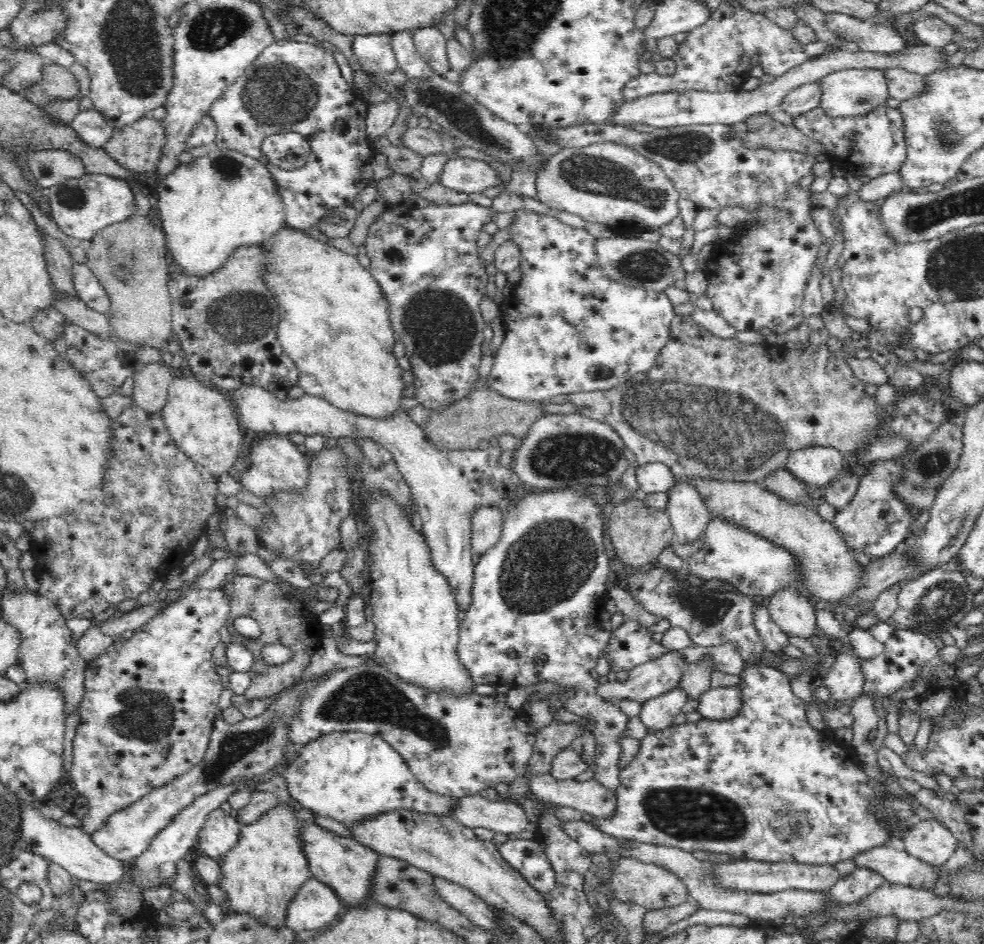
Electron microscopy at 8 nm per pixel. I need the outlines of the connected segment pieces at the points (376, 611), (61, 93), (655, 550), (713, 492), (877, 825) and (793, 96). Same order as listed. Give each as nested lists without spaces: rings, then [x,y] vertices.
[[[381,497],[370,508],[376,534],[374,540],[369,540],[372,544],[366,547],[374,555],[371,576],[368,579],[372,585],[369,617],[375,626],[373,640],[376,642],[373,662],[395,674],[402,682],[430,694],[451,694],[454,698],[476,694],[474,677],[458,653],[461,624],[457,617],[458,607],[450,587],[433,566],[430,549],[424,537],[414,530],[410,521],[404,521],[404,515],[390,499]]]
[[[51,63],[46,66],[46,78],[43,80],[44,93],[54,99],[70,100],[80,94],[80,82],[66,67]]]
[[[630,500],[613,509],[605,514],[604,533],[614,546],[616,558],[627,568],[636,568],[636,570],[645,570],[655,566],[658,557],[668,546],[671,546],[672,540],[675,540],[670,514],[666,509],[654,508],[640,500]]]
[[[700,475],[687,476],[684,481],[702,498],[712,518],[741,527],[759,537],[768,537],[770,541],[786,545],[804,557],[802,572],[805,572],[806,589],[815,602],[824,605],[836,602],[858,586],[862,566],[854,560],[834,524],[823,520],[812,505],[799,504],[754,482],[718,480]]]
[[[768,663],[748,666],[742,672],[742,680],[738,684],[744,691],[746,706],[740,716],[734,720],[710,720],[702,717],[697,722],[685,722],[672,725],[663,732],[651,732],[642,736],[636,755],[621,769],[621,785],[617,790],[616,816],[612,820],[597,820],[593,826],[613,837],[624,837],[659,844],[673,846],[689,851],[705,850],[717,854],[736,856],[733,859],[764,860],[770,862],[796,861],[808,864],[836,863],[848,860],[855,852],[874,848],[875,846],[892,845],[897,836],[896,820],[882,812],[880,808],[892,802],[886,782],[870,776],[866,772],[866,763],[858,759],[851,744],[839,743],[832,729],[816,731],[807,722],[806,705],[800,700],[790,686],[790,676]]]
[[[804,83],[791,88],[776,107],[792,119],[815,110],[818,106],[819,90],[813,83]]]

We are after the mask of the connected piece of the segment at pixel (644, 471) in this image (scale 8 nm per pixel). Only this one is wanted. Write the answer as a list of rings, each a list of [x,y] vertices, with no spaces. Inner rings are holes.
[[[659,461],[637,465],[637,476],[641,491],[648,495],[656,492],[671,492],[679,482],[672,468]]]

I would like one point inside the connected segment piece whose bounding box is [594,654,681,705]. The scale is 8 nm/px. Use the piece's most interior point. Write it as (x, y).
(653, 679)

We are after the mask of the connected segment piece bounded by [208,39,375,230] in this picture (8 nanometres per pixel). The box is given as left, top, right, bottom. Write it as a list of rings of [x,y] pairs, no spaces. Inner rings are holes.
[[[285,39],[277,42],[275,41],[271,46],[268,46],[263,51],[263,54],[260,57],[254,60],[254,62],[247,68],[244,75],[239,76],[232,84],[230,84],[230,86],[224,89],[224,92],[211,105],[208,115],[212,120],[214,120],[214,123],[217,126],[217,136],[213,146],[218,148],[238,149],[258,160],[265,161],[266,165],[268,165],[268,168],[274,175],[274,179],[277,180],[278,191],[282,193],[282,200],[285,204],[286,225],[302,230],[315,227],[318,225],[318,222],[320,222],[320,220],[322,220],[322,218],[330,212],[330,210],[334,210],[334,208],[338,208],[338,206],[354,206],[354,204],[356,204],[356,200],[358,200],[358,196],[360,196],[364,190],[368,190],[372,184],[375,184],[375,181],[369,173],[369,169],[365,163],[367,158],[372,156],[372,152],[375,151],[374,141],[368,138],[368,104],[359,92],[353,90],[351,87],[348,87],[348,83],[346,83],[344,77],[340,74],[340,68],[338,67],[338,63],[334,60],[331,48],[316,47],[308,43],[296,42],[296,40]],[[284,132],[297,132],[306,138],[309,137],[311,154],[308,162],[304,166],[289,169],[280,168],[280,166],[276,166],[274,163],[269,162],[268,157],[265,157],[264,153],[262,153],[262,144],[265,138],[272,136],[272,134],[280,134]]]

